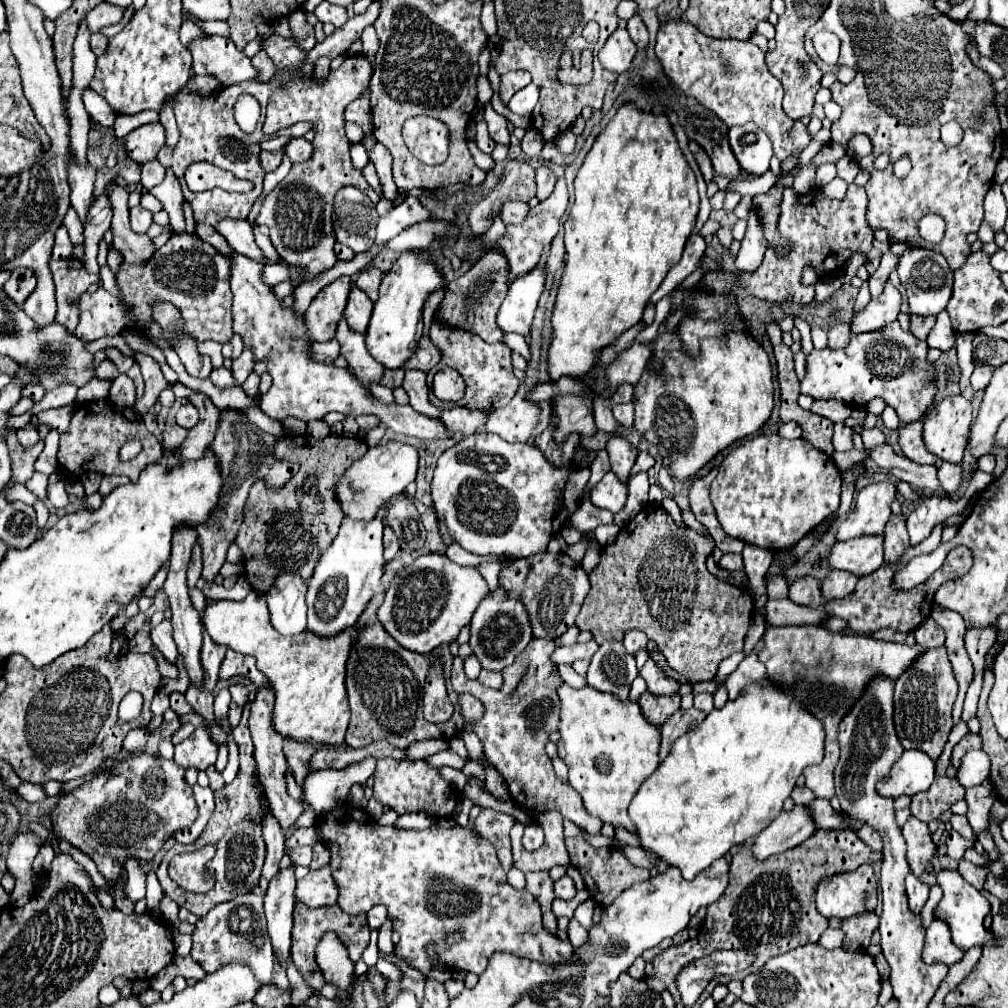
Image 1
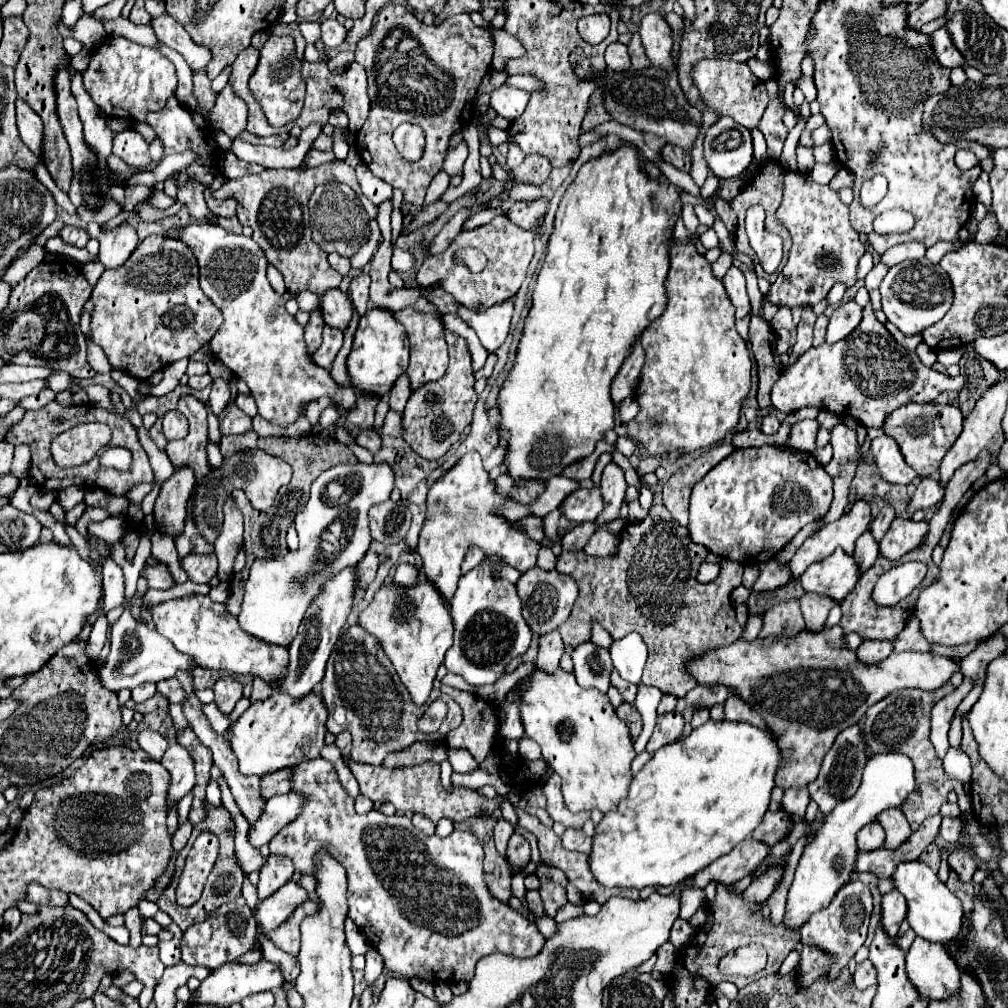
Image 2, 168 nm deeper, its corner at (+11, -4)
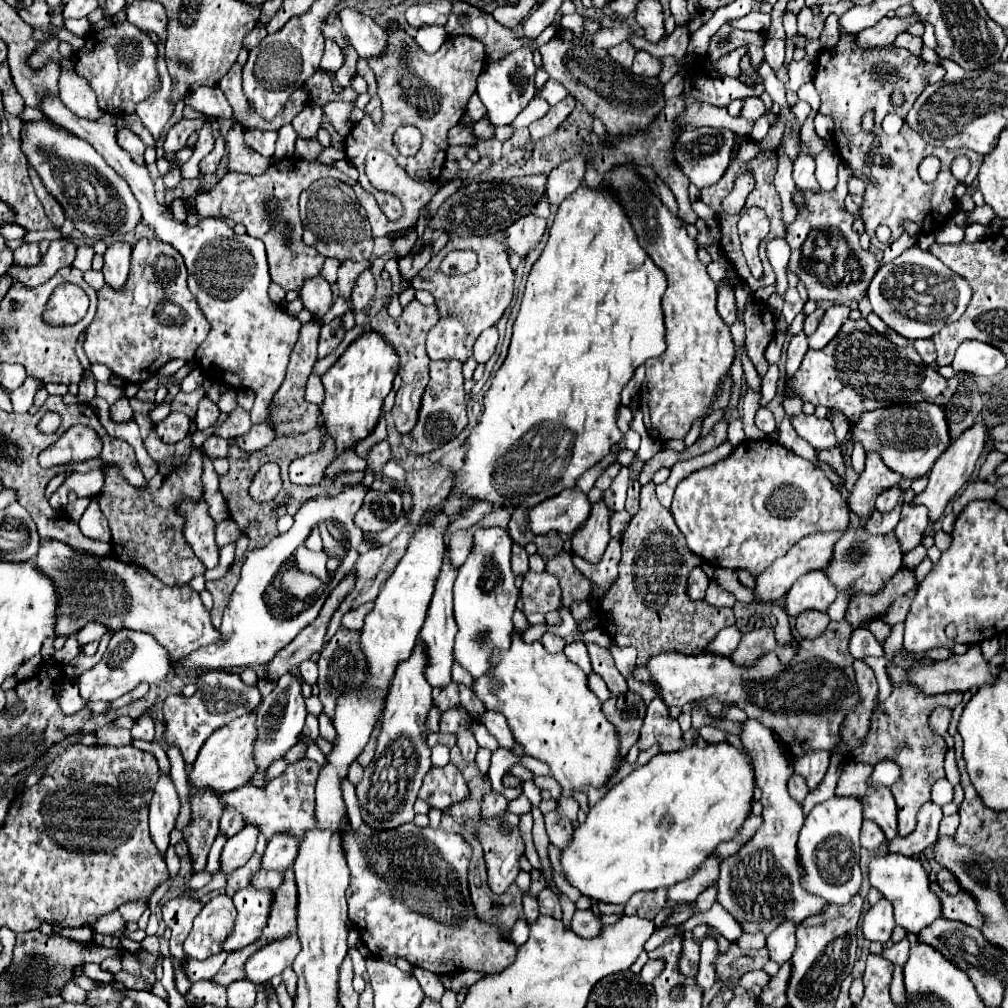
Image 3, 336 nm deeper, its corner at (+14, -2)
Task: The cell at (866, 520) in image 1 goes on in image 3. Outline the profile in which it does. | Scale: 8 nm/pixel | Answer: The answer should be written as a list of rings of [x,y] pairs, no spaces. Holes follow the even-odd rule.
[[[820,532],[820,534],[812,534],[812,536],[806,536],[800,542],[796,542],[796,546],[792,546],[784,558],[778,558],[772,566],[768,566],[768,570],[764,570],[764,574],[756,576],[756,584],[754,584],[756,600],[754,602],[756,604],[774,604],[808,570],[822,570],[822,568],[826,568],[830,558],[832,558],[834,542],[840,538],[840,534],[842,532]]]

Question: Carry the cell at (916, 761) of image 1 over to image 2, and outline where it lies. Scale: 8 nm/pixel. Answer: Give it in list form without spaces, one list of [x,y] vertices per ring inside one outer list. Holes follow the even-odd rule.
[[[897,752],[871,756],[871,760],[863,770],[863,780],[859,790],[851,798],[837,804],[829,816],[823,816],[823,826],[815,832],[815,840],[803,850],[803,856],[795,870],[795,880],[787,894],[787,912],[783,922],[789,928],[801,928],[801,924],[815,910],[827,906],[837,894],[837,890],[851,880],[851,872],[857,856],[855,834],[865,824],[873,822],[873,818],[879,812],[887,808],[899,808],[913,790],[915,790],[915,768],[911,758]]]

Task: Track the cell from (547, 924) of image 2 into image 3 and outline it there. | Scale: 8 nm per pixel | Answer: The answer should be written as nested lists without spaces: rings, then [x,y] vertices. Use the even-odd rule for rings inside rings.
[[[524,892],[524,898],[522,898],[522,904],[524,904],[524,916],[528,922],[534,922],[538,918],[538,898],[532,896],[530,892]]]

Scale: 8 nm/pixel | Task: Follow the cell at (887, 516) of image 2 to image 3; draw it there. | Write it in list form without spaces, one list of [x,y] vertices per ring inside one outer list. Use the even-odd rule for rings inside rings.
[[[892,486],[892,488],[884,490],[884,492],[876,498],[876,508],[878,508],[878,510],[882,510],[882,512],[892,510],[892,508],[900,502],[900,494],[902,494],[900,486]]]

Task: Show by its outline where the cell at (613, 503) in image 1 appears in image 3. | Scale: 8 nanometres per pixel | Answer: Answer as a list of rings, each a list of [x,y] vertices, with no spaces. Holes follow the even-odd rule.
[[[580,488],[564,490],[554,498],[540,502],[530,508],[530,530],[532,534],[548,534],[550,530],[558,534],[576,532],[590,516],[590,502]]]

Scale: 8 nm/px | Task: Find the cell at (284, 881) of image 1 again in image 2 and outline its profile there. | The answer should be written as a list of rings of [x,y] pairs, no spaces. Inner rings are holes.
[[[269,856],[267,864],[261,868],[261,878],[257,884],[257,896],[259,902],[267,900],[267,896],[271,896],[273,892],[277,892],[277,888],[281,888],[283,884],[287,884],[291,880],[293,874],[293,864],[287,858],[281,856]]]

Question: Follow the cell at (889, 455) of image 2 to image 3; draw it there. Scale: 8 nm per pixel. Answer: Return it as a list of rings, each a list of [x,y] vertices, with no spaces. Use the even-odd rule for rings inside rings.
[[[870,452],[866,456],[866,468],[860,474],[856,486],[852,488],[852,492],[848,496],[850,512],[854,512],[860,518],[868,518],[874,510],[874,502],[876,502],[878,494],[892,488],[900,480],[902,480],[900,474],[894,474],[892,470],[888,470],[884,466],[882,458],[874,452]]]

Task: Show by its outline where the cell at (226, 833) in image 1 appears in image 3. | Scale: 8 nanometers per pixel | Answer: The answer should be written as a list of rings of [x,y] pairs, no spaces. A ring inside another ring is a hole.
[[[188,894],[174,898],[162,906],[162,918],[164,918],[166,926],[172,930],[170,954],[174,960],[174,982],[176,982],[176,990],[180,996],[186,996],[192,986],[182,970],[182,962],[188,958],[188,956],[184,956],[182,944],[192,928],[192,920],[198,916],[200,910],[202,910],[202,904],[188,898]]]

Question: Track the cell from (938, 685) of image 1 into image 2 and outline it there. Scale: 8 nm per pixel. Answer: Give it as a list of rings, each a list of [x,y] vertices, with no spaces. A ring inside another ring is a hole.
[[[947,682],[947,686],[937,688],[937,692],[923,692],[923,690],[899,690],[893,692],[891,696],[885,696],[881,702],[873,704],[867,710],[867,720],[865,720],[865,740],[869,746],[869,756],[875,752],[901,752],[909,756],[915,764],[915,778],[917,778],[917,788],[915,792],[903,802],[901,812],[907,816],[911,828],[919,828],[919,824],[935,816],[941,808],[941,804],[947,802],[947,794],[955,790],[959,784],[949,780],[943,774],[941,760],[935,756],[935,748],[929,740],[931,734],[931,710],[933,706],[953,692],[953,686]]]

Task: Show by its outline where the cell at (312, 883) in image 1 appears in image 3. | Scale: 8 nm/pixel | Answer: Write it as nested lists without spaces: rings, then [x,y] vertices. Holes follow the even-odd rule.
[[[252,886],[238,890],[232,896],[232,902],[236,906],[236,926],[232,928],[232,934],[224,940],[224,952],[240,950],[262,934],[262,926],[268,920],[270,904],[272,904],[272,892],[270,890],[256,890]]]

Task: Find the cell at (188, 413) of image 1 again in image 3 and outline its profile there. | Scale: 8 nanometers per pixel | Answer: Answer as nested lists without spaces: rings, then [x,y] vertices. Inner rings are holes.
[[[170,412],[168,418],[156,424],[156,434],[166,444],[176,444],[188,436],[190,418],[184,412]]]

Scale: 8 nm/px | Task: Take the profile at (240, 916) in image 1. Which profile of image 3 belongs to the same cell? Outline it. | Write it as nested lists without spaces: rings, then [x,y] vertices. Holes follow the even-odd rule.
[[[228,894],[214,896],[194,918],[190,936],[184,942],[184,952],[194,960],[206,960],[222,952],[220,944],[230,934],[236,918],[236,908]]]

